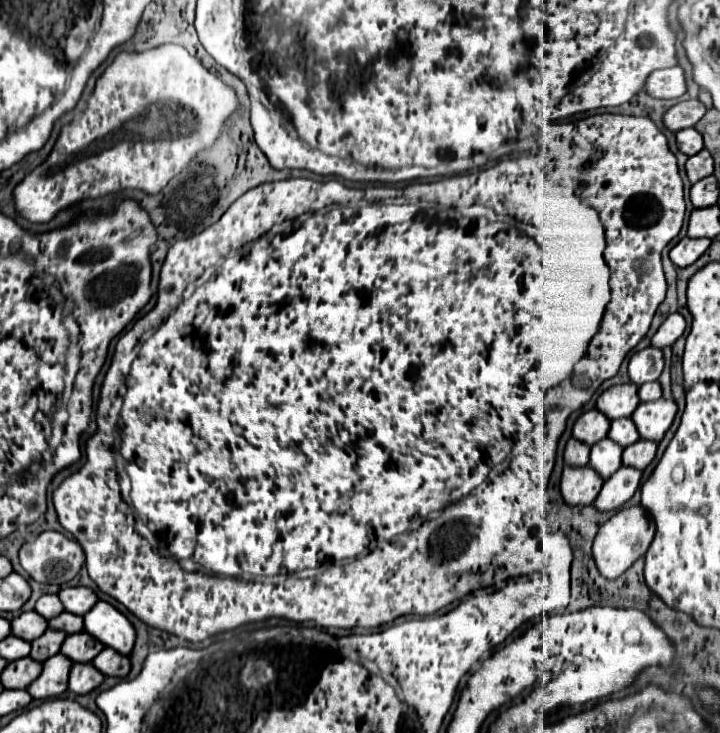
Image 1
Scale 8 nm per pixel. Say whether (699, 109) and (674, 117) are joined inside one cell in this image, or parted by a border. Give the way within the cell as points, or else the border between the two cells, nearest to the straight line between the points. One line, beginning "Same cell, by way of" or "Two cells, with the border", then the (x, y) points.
Same cell, by way of (684, 109)

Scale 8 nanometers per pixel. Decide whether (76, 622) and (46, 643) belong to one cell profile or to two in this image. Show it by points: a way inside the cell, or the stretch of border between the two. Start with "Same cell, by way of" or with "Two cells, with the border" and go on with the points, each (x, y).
Two cells, with the border (48, 629), (62, 630), (63, 632), (66, 632), (68, 635)

